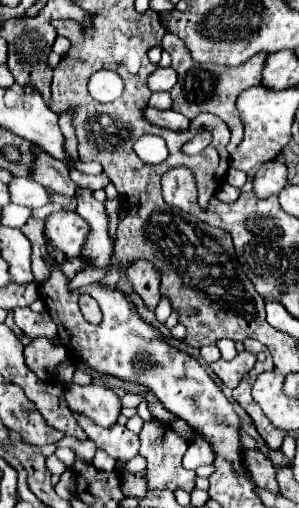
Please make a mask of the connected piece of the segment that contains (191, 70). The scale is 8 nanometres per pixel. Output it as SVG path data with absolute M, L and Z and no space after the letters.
M164 36L162 40L162 48L166 52L170 52L172 56L172 68L178 72L178 82L176 86L170 90L172 94L172 110L186 114L188 118L194 118L200 112L212 112L218 114L230 128L232 138L228 142L228 152L232 154L240 140L244 138L244 124L240 124L240 112L236 112L236 96L240 92L244 92L246 88L258 86L260 84L260 76L264 70L264 60L268 56L264 56L264 52L260 52L260 56L252 56L252 60L236 66L236 68L228 68L228 66L218 66L218 64L196 64L192 60L192 56L188 54L188 48L184 48L184 40L180 40L180 36Z

